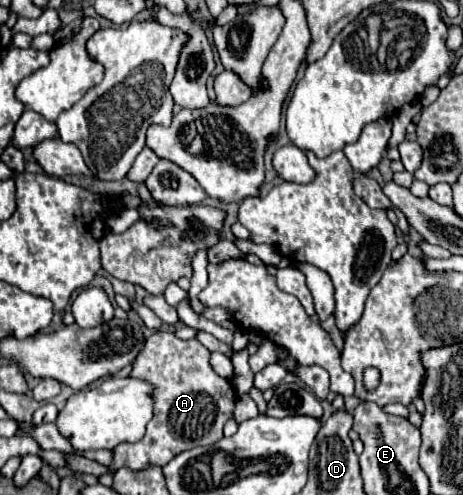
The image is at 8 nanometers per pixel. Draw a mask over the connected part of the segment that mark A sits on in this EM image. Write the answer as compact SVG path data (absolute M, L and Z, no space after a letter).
M157 330L145 340L129 376L145 380L153 386L151 398L155 414L139 442L121 444L113 450L115 462L109 466L111 472L117 470L117 466L127 466L133 472L145 470L147 466L163 466L179 452L195 446L209 446L223 438L223 426L229 418L233 418L237 396L229 380L215 376L209 358L211 352L199 344L197 338L179 340L169 330Z

